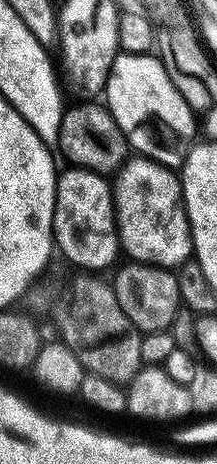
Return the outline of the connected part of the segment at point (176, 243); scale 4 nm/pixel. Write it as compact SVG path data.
M130 157L113 176L112 186L118 241L133 262L177 269L191 258L190 222L182 201L182 180L171 168L149 157Z

